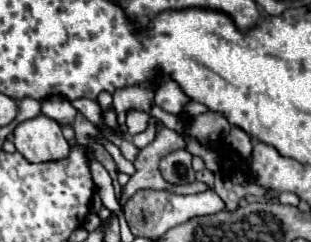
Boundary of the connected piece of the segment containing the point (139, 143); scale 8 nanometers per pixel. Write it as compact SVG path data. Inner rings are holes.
M152 117L152 121L150 121L148 129L146 129L144 133L138 133L138 135L134 135L134 137L132 137L132 143L134 143L138 149L146 147L148 143L152 143L152 139L154 139L154 133L156 133L156 129L158 129L158 127L162 127L162 125L160 125L160 121Z

